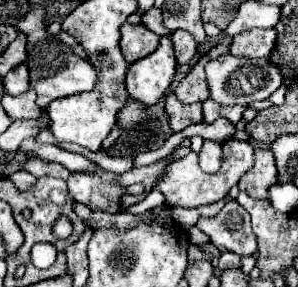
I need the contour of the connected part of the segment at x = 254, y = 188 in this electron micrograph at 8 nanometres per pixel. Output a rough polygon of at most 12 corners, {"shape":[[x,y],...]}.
{"shape":[[256,150],[256,162],[238,182],[252,198],[268,198],[278,182],[270,150]]}

